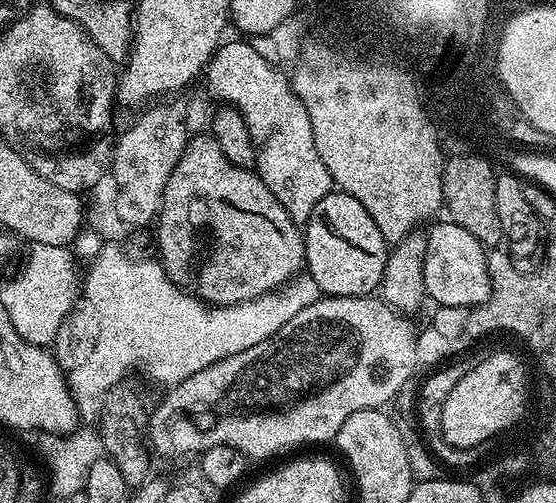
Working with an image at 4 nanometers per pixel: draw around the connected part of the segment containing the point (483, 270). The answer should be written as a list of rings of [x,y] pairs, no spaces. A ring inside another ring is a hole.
[[[448,220],[434,221],[427,230],[423,280],[426,295],[430,299],[434,298],[437,306],[464,306],[466,308],[483,306],[491,292],[486,247],[482,246],[479,240],[475,240],[475,236],[467,232],[467,228],[459,228],[459,224]]]

